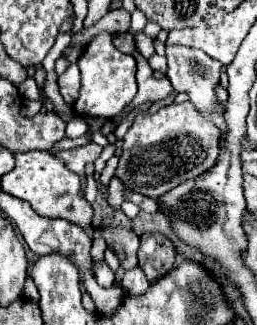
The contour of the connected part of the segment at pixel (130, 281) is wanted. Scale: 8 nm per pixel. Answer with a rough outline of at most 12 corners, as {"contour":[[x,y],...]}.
{"contour":[[139,267],[125,271],[121,287],[127,295],[139,297],[149,289]]}

